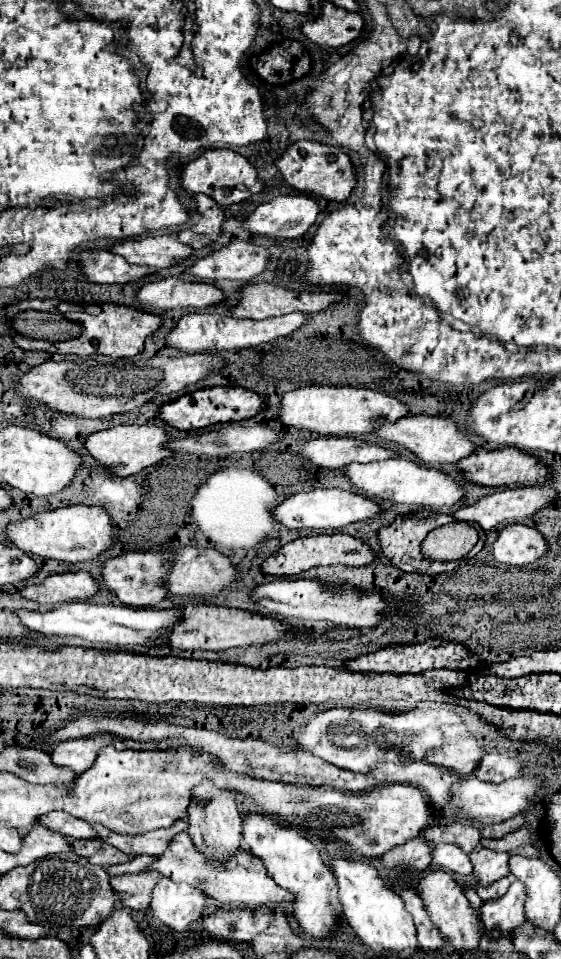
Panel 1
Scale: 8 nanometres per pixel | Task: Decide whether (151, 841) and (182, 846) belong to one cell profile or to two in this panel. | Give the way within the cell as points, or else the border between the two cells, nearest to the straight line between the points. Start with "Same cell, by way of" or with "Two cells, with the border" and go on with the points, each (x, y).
Two cells, with the border (158, 857), (164, 854), (164, 852), (168, 851), (168, 848), (170, 847), (172, 840), (175, 839), (175, 837), (178, 834), (188, 831)

